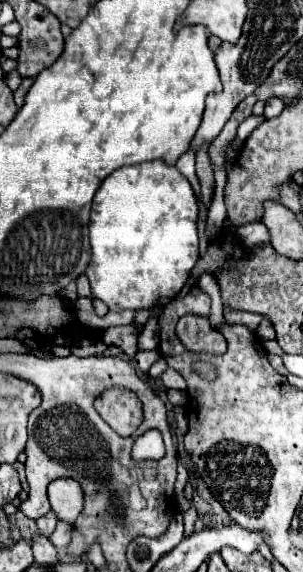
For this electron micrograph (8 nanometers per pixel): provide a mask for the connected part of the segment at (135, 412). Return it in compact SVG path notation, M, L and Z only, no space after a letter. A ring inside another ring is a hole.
M108 389L96 399L96 411L122 437L128 437L142 423L142 405L122 389Z

